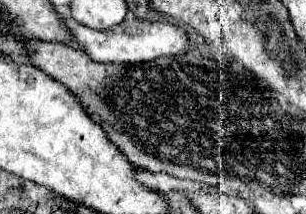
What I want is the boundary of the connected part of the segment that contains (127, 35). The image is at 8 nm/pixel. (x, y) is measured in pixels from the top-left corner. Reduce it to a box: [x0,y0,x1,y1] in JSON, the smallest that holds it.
[65,20,189,64]

